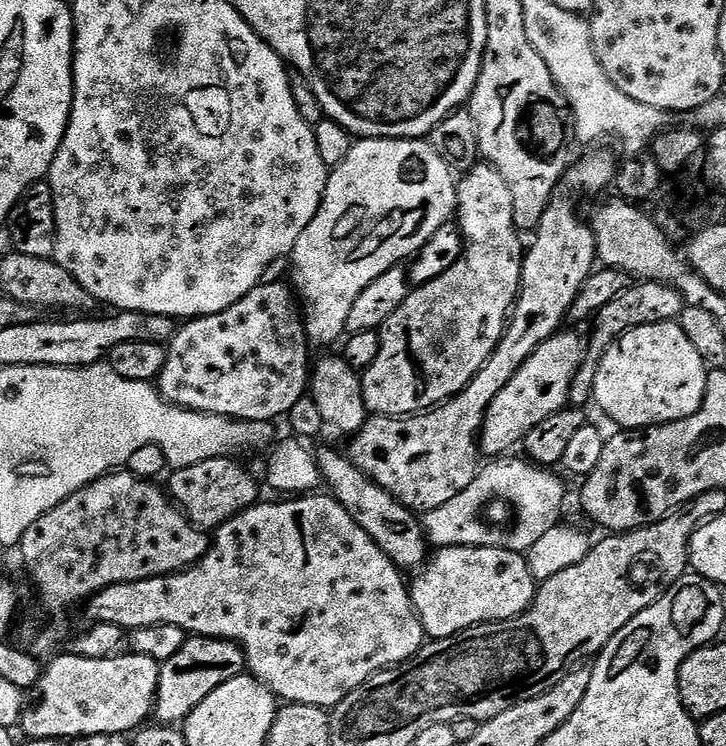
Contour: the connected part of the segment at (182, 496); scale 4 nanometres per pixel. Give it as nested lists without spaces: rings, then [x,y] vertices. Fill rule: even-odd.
[[[219,456],[206,458],[195,466],[177,468],[167,477],[166,491],[173,504],[188,517],[191,524],[201,530],[215,530],[230,518],[252,508],[261,499],[256,480],[236,461],[236,458]],[[172,475],[172,477],[170,477]]]

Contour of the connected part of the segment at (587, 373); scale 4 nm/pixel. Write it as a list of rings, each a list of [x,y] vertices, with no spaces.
[[[653,280],[633,283],[614,302],[606,302],[602,310],[596,313],[594,323],[591,325],[592,337],[589,335],[586,340],[586,355],[582,366],[574,374],[568,404],[572,406],[591,405],[594,400],[594,378],[598,374],[600,359],[604,352],[610,350],[610,346],[616,340],[621,340],[624,334],[638,326],[654,326],[655,324],[670,324],[680,319],[680,311],[685,308],[685,302],[680,296],[678,289],[671,284],[659,284]]]

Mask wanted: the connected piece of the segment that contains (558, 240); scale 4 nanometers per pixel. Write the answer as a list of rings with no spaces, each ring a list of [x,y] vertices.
[[[600,150],[585,151],[588,153],[581,160],[579,157],[558,182],[546,206],[546,214],[542,214],[536,227],[536,241],[529,243],[524,253],[520,292],[516,295],[515,305],[504,325],[504,336],[498,342],[492,357],[482,366],[482,370],[478,370],[472,381],[451,400],[445,400],[427,412],[417,412],[414,416],[369,415],[360,431],[351,437],[352,445],[346,448],[346,454],[352,459],[354,466],[369,473],[375,484],[382,486],[382,490],[389,492],[395,500],[402,502],[413,512],[425,514],[437,510],[438,506],[443,506],[450,498],[457,497],[473,482],[482,467],[480,432],[484,428],[486,410],[490,410],[490,402],[494,402],[494,398],[498,398],[499,392],[506,387],[506,382],[510,382],[510,378],[514,378],[514,374],[522,370],[522,362],[526,362],[526,358],[530,358],[530,354],[534,354],[534,350],[538,350],[542,342],[546,342],[565,327],[570,306],[574,306],[574,298],[578,298],[582,286],[597,267],[596,239],[589,221],[580,217],[576,207],[583,196],[596,196],[599,192],[604,192],[607,188],[609,191],[613,187],[618,160],[608,152],[596,151]]]

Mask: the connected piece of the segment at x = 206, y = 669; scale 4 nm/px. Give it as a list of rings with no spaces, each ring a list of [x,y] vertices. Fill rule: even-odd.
[[[189,635],[182,650],[178,650],[174,658],[161,663],[154,709],[155,719],[160,719],[157,721],[164,726],[183,725],[193,710],[206,698],[210,698],[210,694],[214,694],[218,686],[222,686],[222,682],[230,682],[230,678],[238,678],[245,675],[245,672],[244,651],[234,642],[209,636]]]

